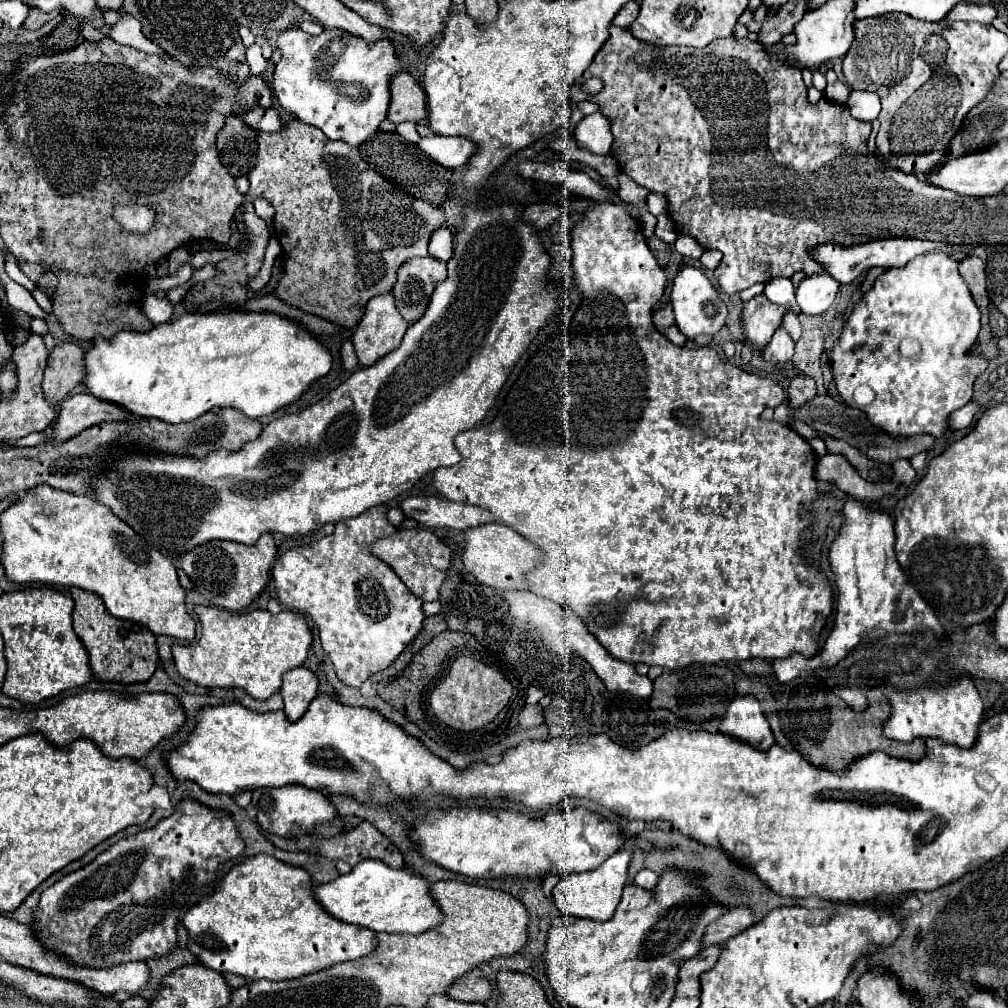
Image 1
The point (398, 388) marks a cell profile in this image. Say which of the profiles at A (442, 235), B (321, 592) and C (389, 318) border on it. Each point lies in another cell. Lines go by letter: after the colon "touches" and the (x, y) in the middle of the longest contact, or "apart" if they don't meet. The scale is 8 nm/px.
A: touches (453, 248)
B: touches (360, 514)
C: touches (390, 351)

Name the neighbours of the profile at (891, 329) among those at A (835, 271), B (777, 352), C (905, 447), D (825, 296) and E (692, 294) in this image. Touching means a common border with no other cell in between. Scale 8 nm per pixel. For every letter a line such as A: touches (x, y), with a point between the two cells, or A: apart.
A: touches (911, 260)
B: apart
C: touches (879, 426)
D: apart
E: apart

